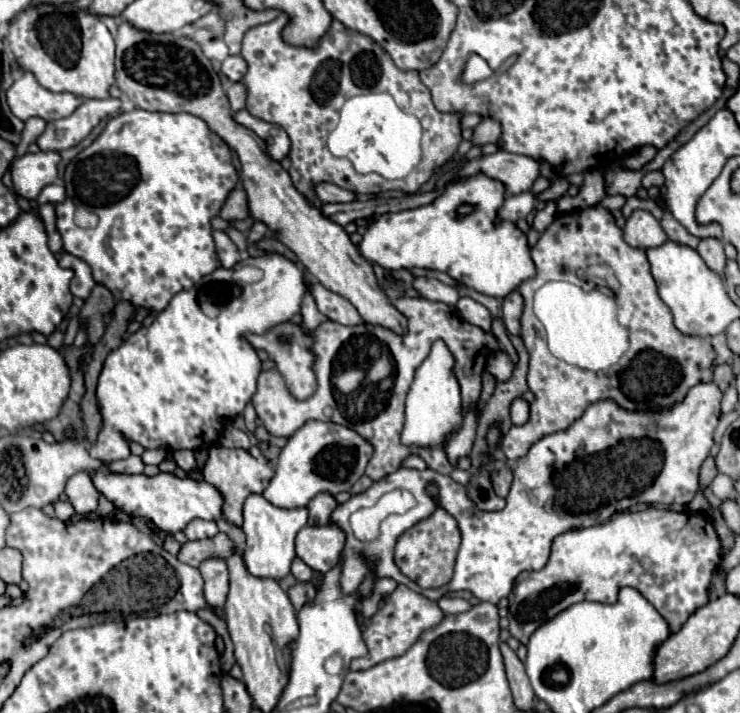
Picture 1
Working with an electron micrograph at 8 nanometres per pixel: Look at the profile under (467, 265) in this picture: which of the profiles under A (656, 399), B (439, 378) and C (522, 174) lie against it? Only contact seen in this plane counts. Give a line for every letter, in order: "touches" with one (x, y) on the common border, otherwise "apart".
A: touches (534, 267)
B: apart
C: touches (487, 176)

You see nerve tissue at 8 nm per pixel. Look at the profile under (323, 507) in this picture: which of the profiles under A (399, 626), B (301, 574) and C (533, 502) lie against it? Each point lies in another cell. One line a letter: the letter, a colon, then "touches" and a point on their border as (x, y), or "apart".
A: apart
B: apart
C: touches (332, 511)

